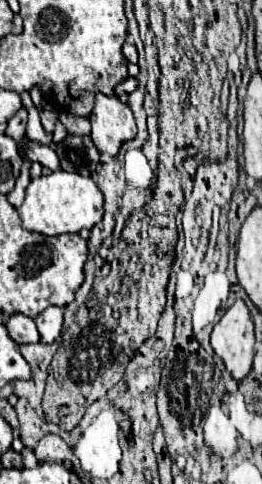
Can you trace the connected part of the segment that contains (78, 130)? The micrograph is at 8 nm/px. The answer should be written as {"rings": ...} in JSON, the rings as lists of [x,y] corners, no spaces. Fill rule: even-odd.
{"rings":[[[65,113],[65,119],[63,119],[63,115],[61,115],[59,121],[65,125],[67,133],[71,133],[71,135],[83,135],[83,133],[90,135],[91,124],[88,118],[75,117],[73,113]]]}

